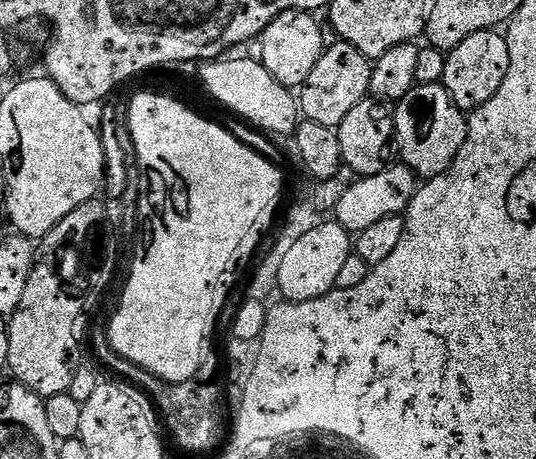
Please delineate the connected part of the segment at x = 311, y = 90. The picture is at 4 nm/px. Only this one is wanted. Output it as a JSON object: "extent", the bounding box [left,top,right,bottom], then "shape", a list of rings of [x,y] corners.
{"extent":[297,41,372,128],"shape":[[[338,41],[324,49],[316,66],[297,90],[297,106],[302,117],[313,124],[337,128],[357,104],[368,97],[367,85],[372,63],[347,42]]]}

